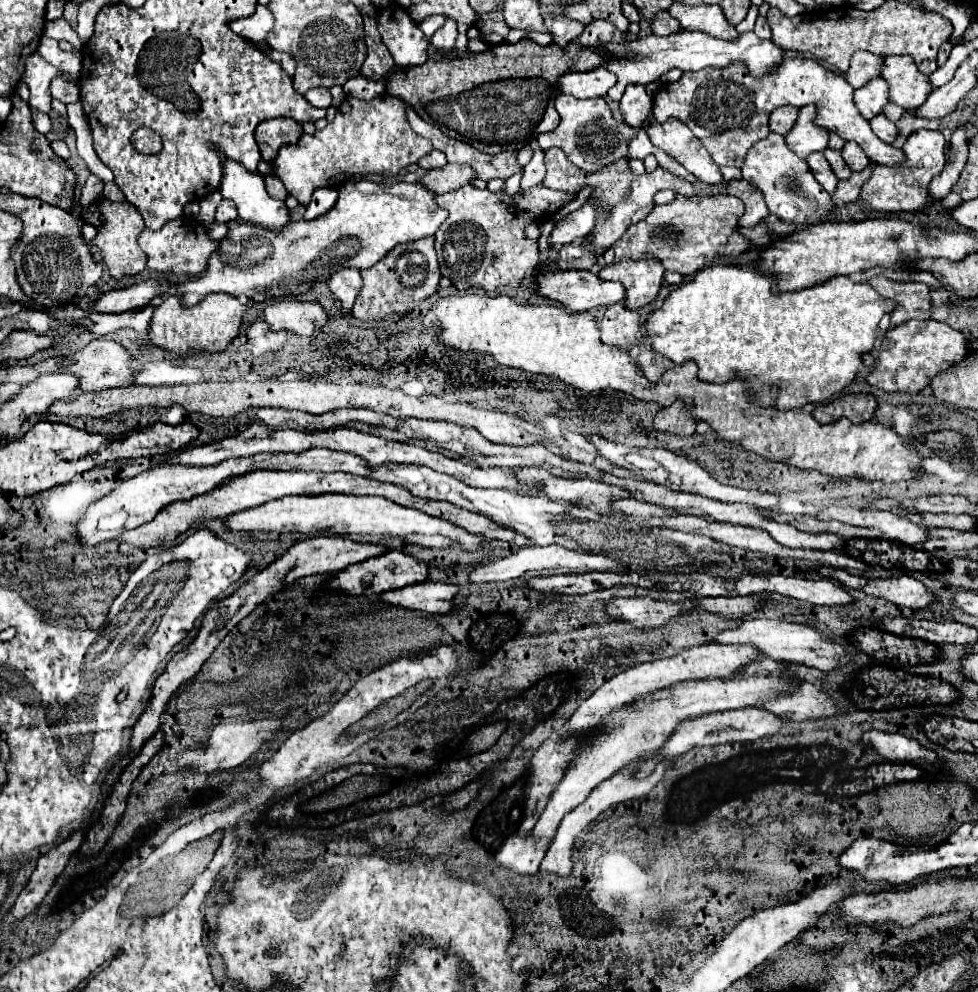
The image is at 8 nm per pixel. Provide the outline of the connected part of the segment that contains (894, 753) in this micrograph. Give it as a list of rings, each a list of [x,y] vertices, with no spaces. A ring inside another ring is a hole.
[[[871,731],[867,733],[867,739],[873,739],[873,747],[891,761],[909,761],[915,763],[917,759],[925,759],[929,763],[937,761],[933,751],[923,749],[915,739],[907,739],[899,733],[881,733],[881,731]]]

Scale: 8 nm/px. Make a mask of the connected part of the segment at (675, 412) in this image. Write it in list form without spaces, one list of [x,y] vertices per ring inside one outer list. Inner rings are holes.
[[[681,403],[661,409],[653,421],[653,427],[657,431],[673,433],[679,437],[687,437],[695,433],[695,421],[689,419],[689,415],[685,415],[685,407],[681,407]]]

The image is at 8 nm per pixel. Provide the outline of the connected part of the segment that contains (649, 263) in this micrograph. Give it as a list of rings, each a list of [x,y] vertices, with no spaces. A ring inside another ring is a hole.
[[[645,255],[639,261],[615,261],[603,267],[599,271],[599,277],[603,281],[619,281],[625,287],[623,305],[627,309],[641,309],[657,297],[663,283],[663,273],[665,269],[661,263],[655,263],[655,259]]]

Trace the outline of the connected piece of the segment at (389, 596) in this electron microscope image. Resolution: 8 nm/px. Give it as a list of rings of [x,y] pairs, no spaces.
[[[421,583],[409,585],[405,589],[393,589],[379,599],[389,607],[403,607],[425,611],[431,615],[447,615],[453,609],[453,595],[457,595],[457,585],[443,585],[443,583]]]

